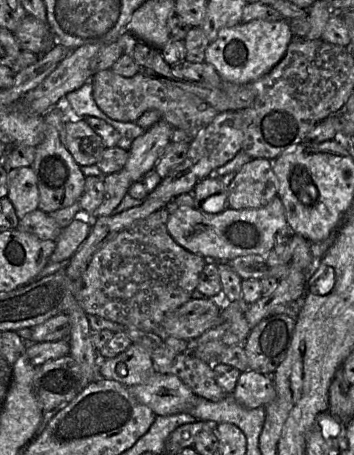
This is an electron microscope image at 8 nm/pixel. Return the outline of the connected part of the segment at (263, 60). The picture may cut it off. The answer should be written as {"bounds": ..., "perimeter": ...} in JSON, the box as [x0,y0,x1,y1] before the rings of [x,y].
{"bounds":[204,19,293,84],"perimeter":[[[285,19],[276,21],[252,20],[240,22],[232,27],[225,27],[219,30],[216,39],[209,43],[205,50],[204,62],[214,67],[217,73],[226,81],[246,84],[253,82],[267,74],[284,57],[287,47],[293,34]]]}

